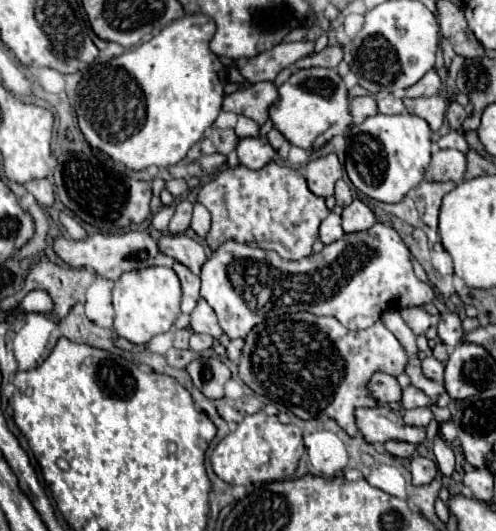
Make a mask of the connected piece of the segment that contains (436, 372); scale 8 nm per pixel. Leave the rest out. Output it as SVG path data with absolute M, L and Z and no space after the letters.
M426 357L422 361L422 371L428 379L442 383L442 373L444 373L444 363L440 363L436 357Z

